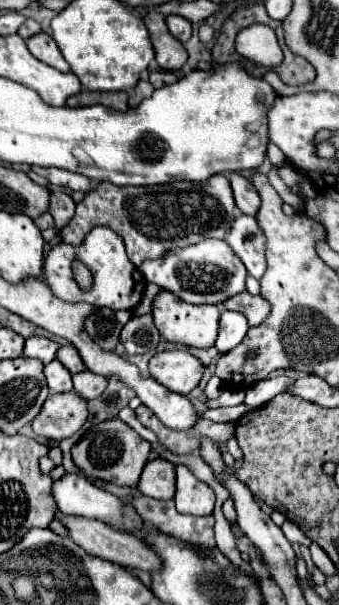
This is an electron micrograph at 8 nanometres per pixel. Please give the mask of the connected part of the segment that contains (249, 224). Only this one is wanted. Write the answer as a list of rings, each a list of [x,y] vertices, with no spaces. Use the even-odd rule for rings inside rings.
[[[239,215],[231,225],[227,243],[235,255],[243,261],[249,275],[261,279],[265,273],[265,233],[259,227],[257,219],[251,215]]]

